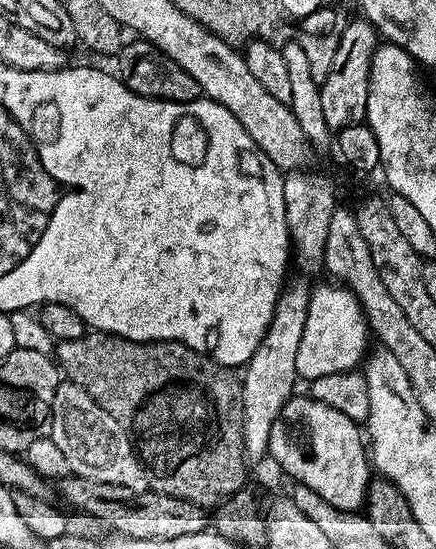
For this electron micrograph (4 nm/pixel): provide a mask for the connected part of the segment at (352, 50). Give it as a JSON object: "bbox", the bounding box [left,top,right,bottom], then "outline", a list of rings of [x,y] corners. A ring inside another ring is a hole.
{"bbox":[320,17,380,132],"outline":[[[357,17],[342,31],[342,36],[336,39],[334,47],[335,57],[328,69],[326,79],[320,84],[320,102],[324,109],[324,121],[330,126],[331,132],[343,131],[348,125],[366,122],[366,106],[368,105],[368,81],[370,80],[370,66],[374,50],[380,45],[378,30],[365,17]]]}

